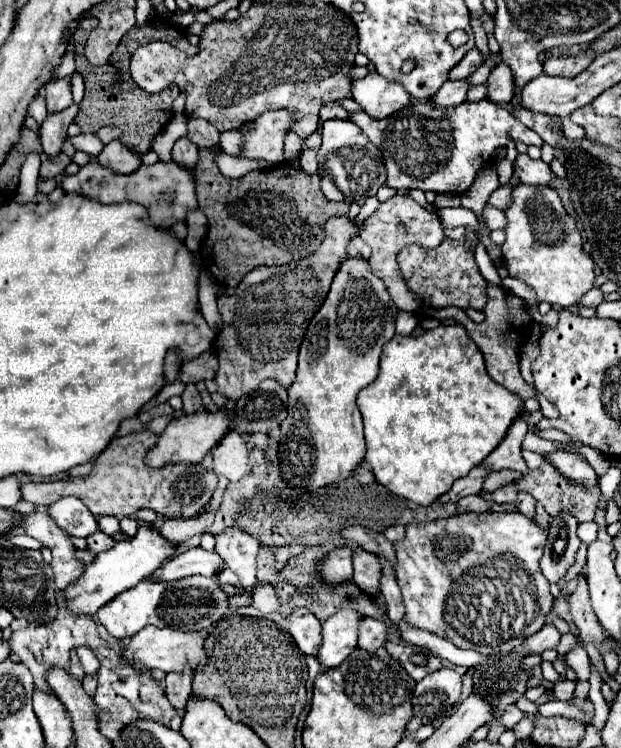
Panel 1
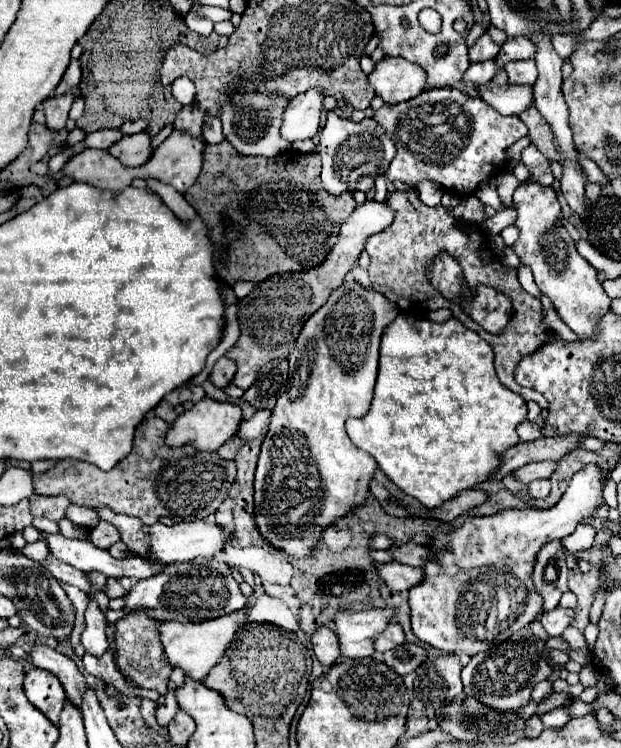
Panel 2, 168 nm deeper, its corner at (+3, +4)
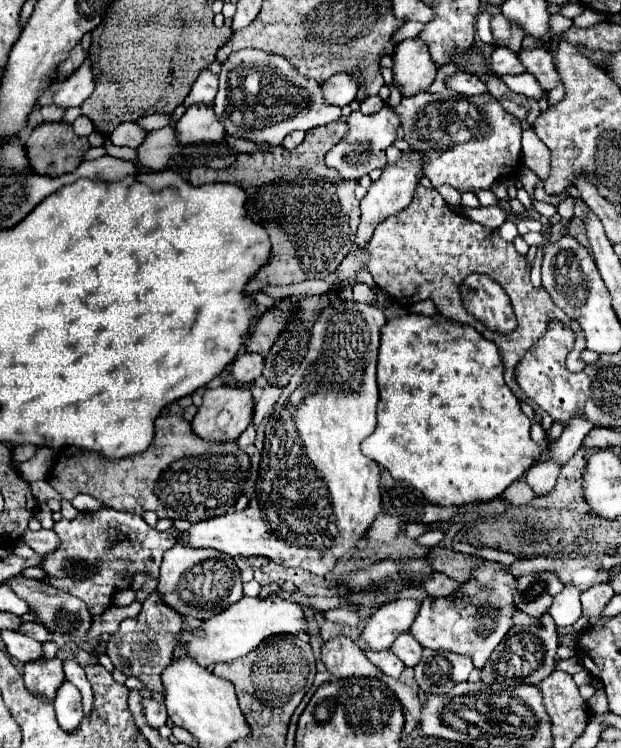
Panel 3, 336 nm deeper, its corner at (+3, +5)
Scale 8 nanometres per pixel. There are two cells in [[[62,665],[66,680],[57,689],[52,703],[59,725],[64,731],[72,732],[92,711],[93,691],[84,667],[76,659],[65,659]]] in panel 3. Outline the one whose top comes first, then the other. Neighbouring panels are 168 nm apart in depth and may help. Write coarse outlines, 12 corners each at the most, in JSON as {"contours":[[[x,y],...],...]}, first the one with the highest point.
{"contours":[[[76,659],[62,665],[66,681],[82,695],[84,716],[93,708],[93,691]],[[63,681],[52,703],[63,730],[84,719],[82,695]]]}

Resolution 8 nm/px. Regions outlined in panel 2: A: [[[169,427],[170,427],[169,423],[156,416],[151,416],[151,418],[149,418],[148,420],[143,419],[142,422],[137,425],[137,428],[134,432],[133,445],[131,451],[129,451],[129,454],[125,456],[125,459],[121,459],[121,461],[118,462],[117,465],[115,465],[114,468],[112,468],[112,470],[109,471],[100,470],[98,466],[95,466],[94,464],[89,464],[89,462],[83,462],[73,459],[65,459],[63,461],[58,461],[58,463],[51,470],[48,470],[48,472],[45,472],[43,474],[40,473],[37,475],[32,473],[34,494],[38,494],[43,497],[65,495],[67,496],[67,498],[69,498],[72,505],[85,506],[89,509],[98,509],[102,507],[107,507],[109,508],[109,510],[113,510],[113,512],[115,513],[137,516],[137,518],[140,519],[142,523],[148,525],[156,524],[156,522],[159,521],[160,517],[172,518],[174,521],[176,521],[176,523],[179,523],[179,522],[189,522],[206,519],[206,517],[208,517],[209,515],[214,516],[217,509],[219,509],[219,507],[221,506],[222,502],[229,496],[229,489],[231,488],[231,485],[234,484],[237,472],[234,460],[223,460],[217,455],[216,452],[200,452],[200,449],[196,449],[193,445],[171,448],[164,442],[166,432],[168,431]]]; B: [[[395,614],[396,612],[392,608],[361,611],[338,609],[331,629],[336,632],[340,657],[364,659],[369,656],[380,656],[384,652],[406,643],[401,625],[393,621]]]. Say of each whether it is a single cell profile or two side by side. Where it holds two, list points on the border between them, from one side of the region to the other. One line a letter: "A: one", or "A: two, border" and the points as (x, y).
A: one
B: two, border (392, 622), (372, 640), (376, 655)

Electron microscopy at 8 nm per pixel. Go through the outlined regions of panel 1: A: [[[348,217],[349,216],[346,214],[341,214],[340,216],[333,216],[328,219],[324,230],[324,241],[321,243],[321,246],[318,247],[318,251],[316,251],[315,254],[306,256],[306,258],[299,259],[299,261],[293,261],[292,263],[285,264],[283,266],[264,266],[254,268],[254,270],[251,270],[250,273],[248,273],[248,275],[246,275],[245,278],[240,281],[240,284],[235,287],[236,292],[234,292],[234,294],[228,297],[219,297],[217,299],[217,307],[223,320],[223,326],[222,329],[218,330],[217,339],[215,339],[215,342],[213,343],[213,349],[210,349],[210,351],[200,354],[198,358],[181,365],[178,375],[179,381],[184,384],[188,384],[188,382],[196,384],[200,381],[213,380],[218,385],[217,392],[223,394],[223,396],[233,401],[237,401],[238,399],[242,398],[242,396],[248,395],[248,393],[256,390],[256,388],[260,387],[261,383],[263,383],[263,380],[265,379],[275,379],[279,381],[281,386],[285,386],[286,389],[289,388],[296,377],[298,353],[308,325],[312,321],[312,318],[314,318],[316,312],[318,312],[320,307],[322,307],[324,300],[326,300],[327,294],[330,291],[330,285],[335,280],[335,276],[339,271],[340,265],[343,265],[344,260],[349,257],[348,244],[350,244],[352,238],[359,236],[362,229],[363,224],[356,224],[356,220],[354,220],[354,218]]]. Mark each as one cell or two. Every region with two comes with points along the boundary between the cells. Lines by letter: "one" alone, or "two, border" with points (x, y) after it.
A: two, border (213, 349), (218, 360), (218, 366), (213, 379)

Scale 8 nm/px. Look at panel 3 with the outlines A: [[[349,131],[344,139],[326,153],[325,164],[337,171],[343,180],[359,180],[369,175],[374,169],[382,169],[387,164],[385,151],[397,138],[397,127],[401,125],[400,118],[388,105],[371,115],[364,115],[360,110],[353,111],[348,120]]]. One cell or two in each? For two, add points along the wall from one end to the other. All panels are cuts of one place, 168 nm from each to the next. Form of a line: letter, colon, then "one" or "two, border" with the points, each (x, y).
A: one

